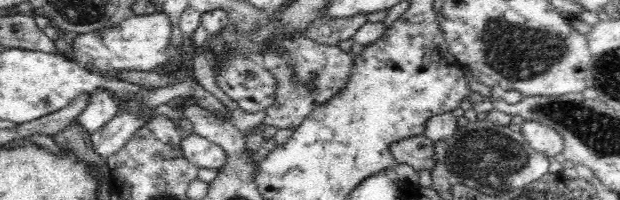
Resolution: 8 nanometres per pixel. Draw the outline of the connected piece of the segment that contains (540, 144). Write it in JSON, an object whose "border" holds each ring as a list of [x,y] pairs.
{"border":[[[525,120],[521,124],[520,132],[532,148],[536,148],[548,158],[563,151],[564,143],[561,135],[541,122]]]}

